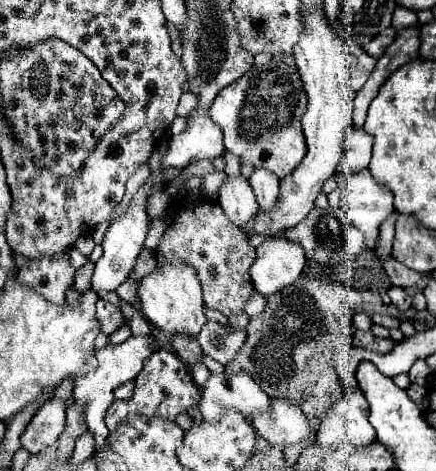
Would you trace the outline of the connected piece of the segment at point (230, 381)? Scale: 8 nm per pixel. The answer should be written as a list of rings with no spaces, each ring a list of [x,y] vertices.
[[[237,372],[233,376],[211,374],[207,386],[201,392],[201,422],[219,422],[225,410],[237,410],[247,420],[251,420],[253,414],[267,412],[271,404],[269,396],[245,372]]]

